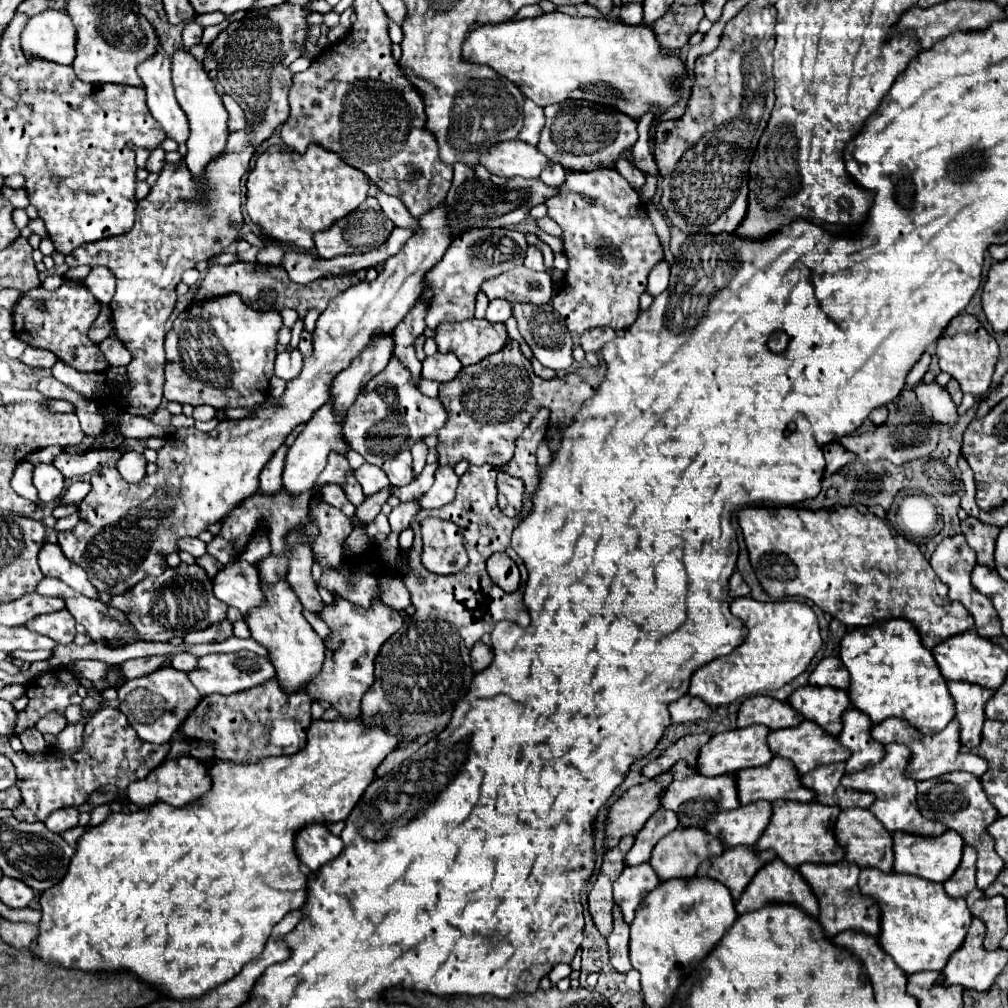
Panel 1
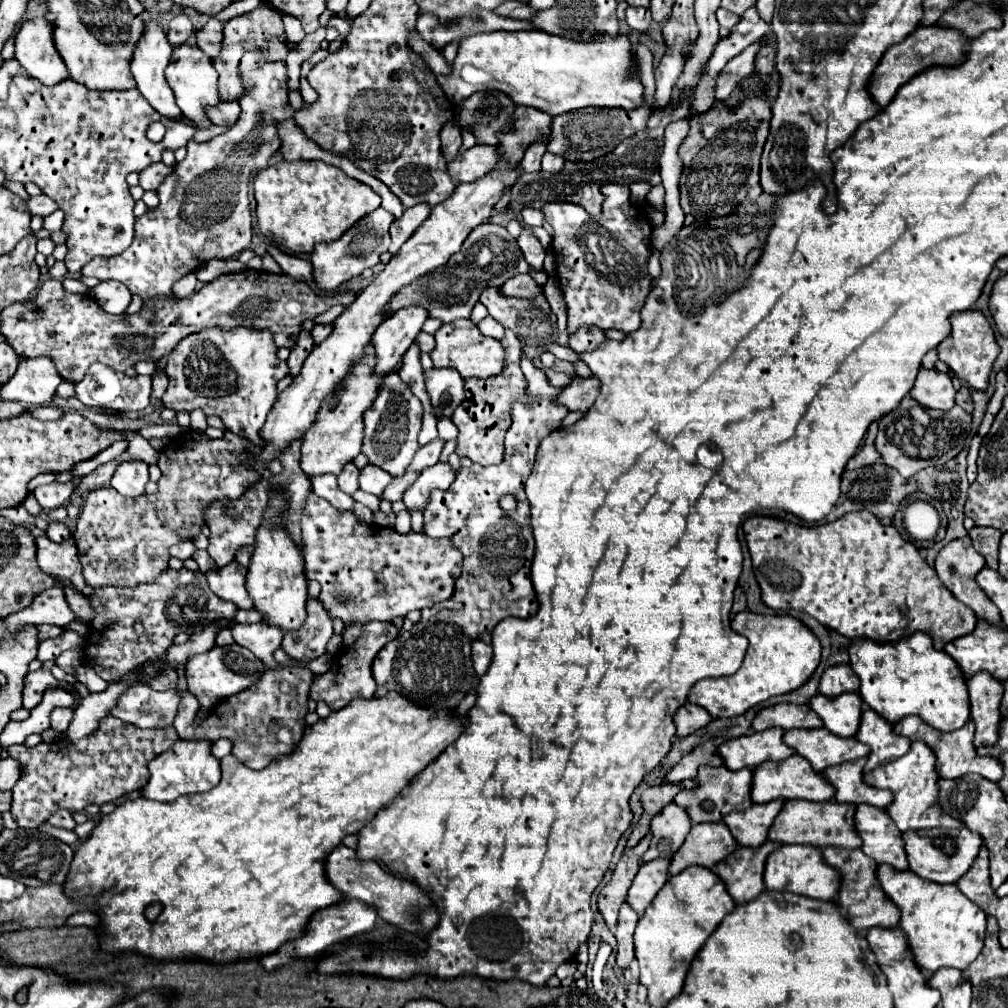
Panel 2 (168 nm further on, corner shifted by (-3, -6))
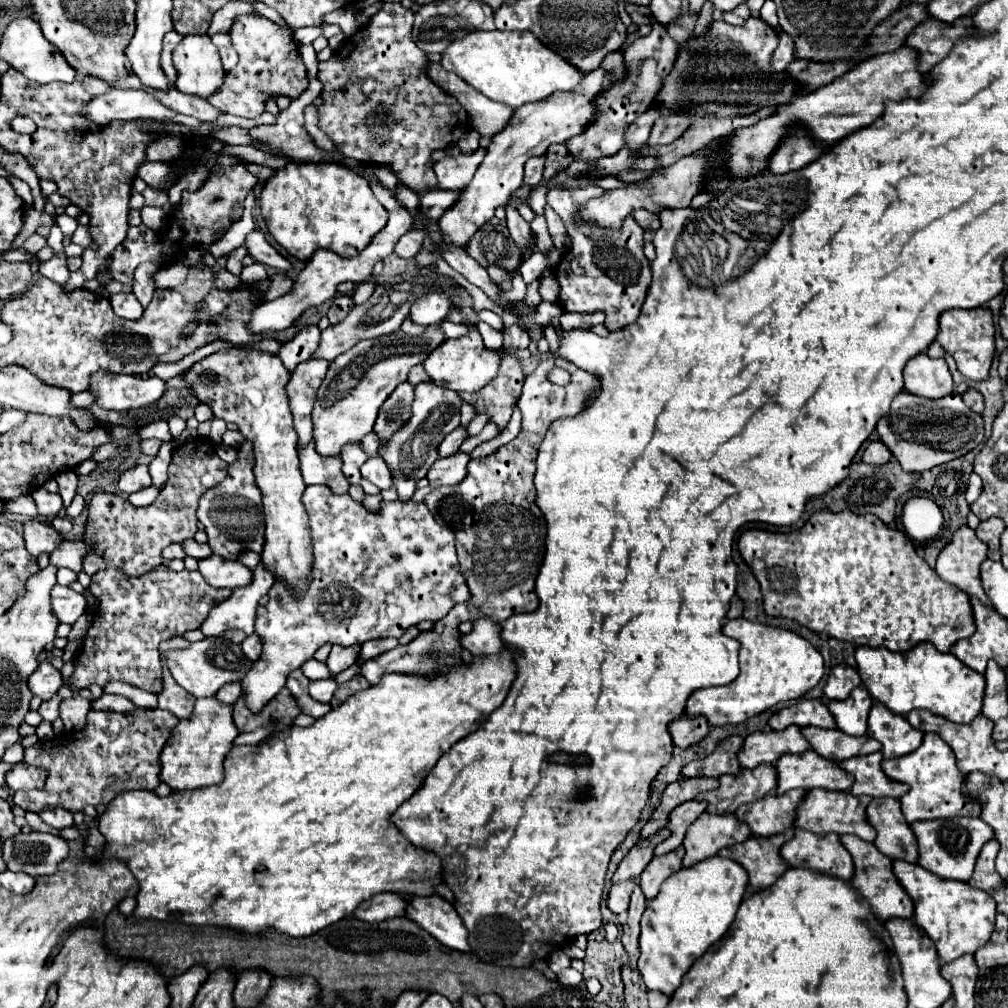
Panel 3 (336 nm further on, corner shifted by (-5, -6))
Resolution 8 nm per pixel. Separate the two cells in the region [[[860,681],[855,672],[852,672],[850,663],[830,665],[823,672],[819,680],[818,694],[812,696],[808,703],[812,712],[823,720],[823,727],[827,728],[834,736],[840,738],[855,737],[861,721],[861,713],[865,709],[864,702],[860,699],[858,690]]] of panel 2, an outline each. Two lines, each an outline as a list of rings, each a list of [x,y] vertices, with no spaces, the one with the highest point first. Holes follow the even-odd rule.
[[[850,663],[830,665],[819,680],[818,693],[835,698],[841,694],[858,692],[860,681],[852,672]]]
[[[858,692],[845,693],[835,698],[816,694],[808,703],[812,712],[823,720],[823,727],[840,738],[855,737],[865,709]]]

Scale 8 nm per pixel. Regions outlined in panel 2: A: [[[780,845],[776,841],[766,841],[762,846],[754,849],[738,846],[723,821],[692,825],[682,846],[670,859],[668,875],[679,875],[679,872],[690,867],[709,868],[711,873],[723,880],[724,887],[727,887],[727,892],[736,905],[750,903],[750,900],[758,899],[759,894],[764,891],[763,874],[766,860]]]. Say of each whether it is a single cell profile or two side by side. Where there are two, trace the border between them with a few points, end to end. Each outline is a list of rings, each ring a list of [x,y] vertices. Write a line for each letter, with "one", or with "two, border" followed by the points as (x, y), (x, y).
A: two, border (738, 847), (717, 861), (710, 869)

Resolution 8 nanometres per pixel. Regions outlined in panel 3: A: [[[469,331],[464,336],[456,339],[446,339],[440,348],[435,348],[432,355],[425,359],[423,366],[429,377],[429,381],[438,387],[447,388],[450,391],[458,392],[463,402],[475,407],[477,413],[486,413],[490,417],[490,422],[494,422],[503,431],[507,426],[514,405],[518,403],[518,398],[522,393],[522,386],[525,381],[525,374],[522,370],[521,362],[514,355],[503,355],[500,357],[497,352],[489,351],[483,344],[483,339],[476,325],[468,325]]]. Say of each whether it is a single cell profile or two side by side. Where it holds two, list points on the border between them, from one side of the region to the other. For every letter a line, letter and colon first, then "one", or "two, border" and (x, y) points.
A: two, border (500, 357), (497, 372), (486, 386), (476, 391), (460, 391), (458, 393)

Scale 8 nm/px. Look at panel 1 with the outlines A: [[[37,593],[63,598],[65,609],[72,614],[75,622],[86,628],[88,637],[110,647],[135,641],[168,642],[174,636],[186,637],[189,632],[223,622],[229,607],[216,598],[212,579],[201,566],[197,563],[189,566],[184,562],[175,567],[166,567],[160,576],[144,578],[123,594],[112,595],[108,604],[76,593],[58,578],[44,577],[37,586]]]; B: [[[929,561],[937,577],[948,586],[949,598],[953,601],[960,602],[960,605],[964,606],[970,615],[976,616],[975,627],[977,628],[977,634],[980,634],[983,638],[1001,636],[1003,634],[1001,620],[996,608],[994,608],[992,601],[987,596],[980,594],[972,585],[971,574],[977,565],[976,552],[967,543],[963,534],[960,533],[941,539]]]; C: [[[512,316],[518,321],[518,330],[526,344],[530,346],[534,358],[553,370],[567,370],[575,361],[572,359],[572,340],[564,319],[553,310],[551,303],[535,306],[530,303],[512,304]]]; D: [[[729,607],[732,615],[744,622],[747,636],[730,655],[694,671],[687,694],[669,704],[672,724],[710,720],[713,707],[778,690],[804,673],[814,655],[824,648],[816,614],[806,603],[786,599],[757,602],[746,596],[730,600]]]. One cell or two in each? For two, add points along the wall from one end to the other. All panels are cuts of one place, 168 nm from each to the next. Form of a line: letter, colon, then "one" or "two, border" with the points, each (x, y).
A: two, border (106, 604), (117, 609), (126, 618), (133, 627), (137, 640)
B: one
C: one
D: two, border (687, 693), (694, 697), (699, 697), (711, 708)

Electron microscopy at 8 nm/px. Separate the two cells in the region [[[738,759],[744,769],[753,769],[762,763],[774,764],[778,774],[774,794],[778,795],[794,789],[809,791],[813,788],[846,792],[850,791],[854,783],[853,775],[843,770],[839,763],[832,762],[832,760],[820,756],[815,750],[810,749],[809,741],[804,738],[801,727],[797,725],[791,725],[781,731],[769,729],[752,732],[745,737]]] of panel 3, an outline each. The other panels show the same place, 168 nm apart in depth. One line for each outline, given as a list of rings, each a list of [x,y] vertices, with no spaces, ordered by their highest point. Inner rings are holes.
[[[791,725],[785,730],[756,731],[746,736],[738,759],[742,768],[753,769],[759,764],[777,763],[782,754],[805,752],[810,749],[801,727]]]
[[[813,749],[800,754],[782,754],[774,765],[778,774],[774,794],[778,795],[794,789],[809,791],[813,788],[846,792],[850,791],[854,783],[850,772],[843,770],[839,763],[820,756]]]

